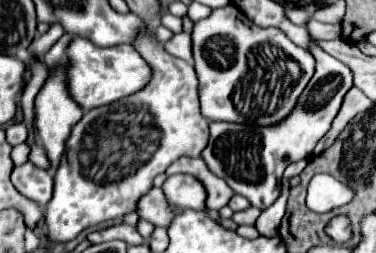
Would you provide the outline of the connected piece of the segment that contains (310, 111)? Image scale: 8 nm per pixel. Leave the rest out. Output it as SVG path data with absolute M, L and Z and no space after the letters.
M312 49L314 57L320 57L316 73L310 79L306 91L298 99L296 109L288 119L276 127L258 127L258 125L240 125L240 123L210 123L210 143L202 151L202 159L208 169L224 179L234 193L244 195L252 207L268 209L282 193L282 175L295 157L309 159L320 141L320 137L330 129L338 109L342 107L344 95L354 85L350 67L332 55Z

